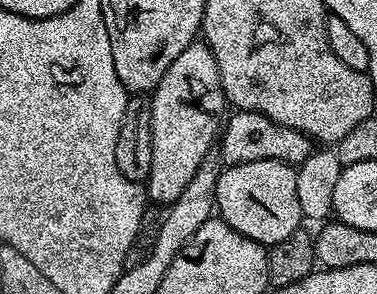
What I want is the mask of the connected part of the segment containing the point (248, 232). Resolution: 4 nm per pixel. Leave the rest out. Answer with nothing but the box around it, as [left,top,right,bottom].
[216,159,302,247]

